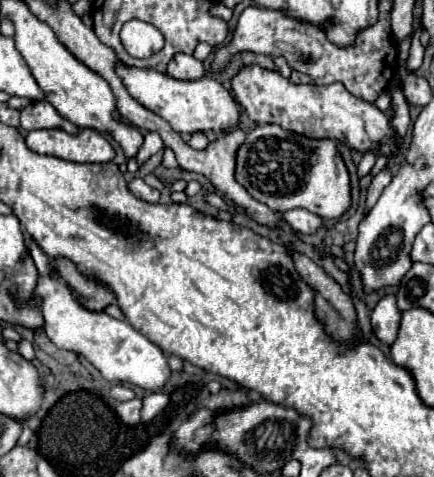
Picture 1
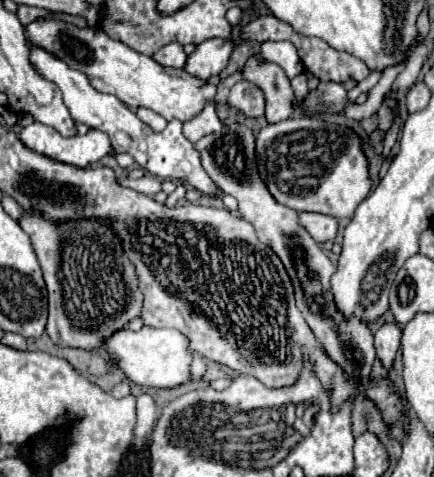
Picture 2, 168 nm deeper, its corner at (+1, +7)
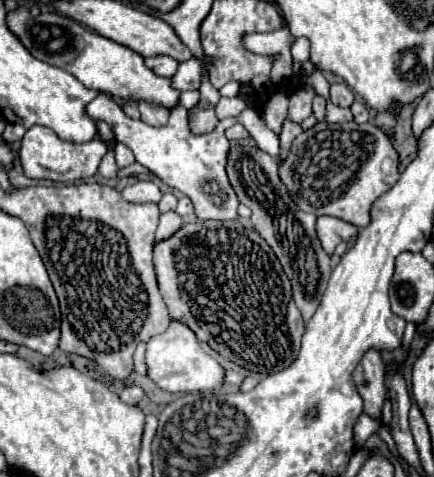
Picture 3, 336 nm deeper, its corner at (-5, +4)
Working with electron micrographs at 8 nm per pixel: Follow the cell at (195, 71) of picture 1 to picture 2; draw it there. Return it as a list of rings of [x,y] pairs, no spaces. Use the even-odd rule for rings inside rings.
[[[168,43],[154,55],[154,59],[164,67],[184,67],[188,55],[184,53],[184,47],[180,43]]]

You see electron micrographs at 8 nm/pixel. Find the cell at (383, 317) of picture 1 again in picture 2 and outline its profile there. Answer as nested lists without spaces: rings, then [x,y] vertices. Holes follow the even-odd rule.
[[[384,323],[376,333],[374,333],[374,345],[376,353],[382,361],[382,365],[388,369],[394,361],[394,355],[400,347],[400,327],[396,323]]]

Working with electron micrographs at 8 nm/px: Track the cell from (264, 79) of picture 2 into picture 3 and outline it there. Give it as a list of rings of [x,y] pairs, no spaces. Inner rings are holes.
[[[290,120],[284,122],[284,128],[282,128],[282,134],[280,134],[280,154],[278,154],[278,162],[282,164],[282,160],[286,160],[286,156],[290,154],[290,144],[294,142],[296,136],[302,134],[302,128],[300,124],[294,124]]]

